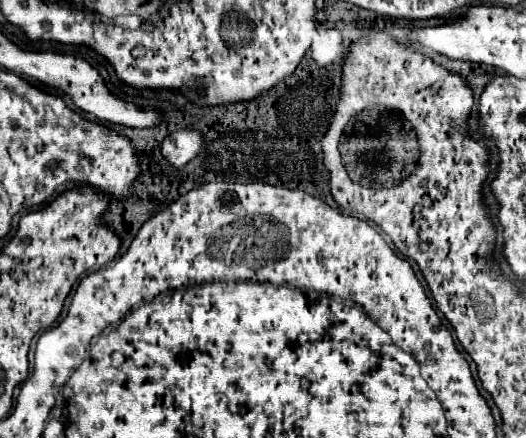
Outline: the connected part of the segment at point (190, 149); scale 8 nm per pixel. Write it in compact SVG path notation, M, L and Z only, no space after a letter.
M181 129L171 133L163 145L161 153L167 157L167 161L175 167L183 167L189 163L195 155L199 155L203 147L203 133L197 129Z

